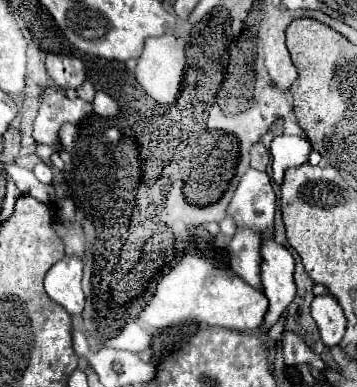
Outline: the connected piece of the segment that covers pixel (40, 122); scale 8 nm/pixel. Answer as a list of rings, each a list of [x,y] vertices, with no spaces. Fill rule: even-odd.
[[[55,86],[41,88],[41,110],[33,126],[33,138],[41,144],[55,144],[57,132],[63,124],[81,122],[93,112],[93,106],[81,98],[69,100],[63,90]]]

